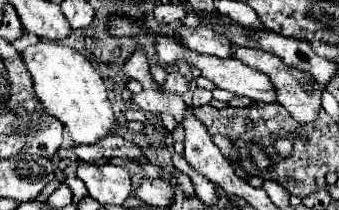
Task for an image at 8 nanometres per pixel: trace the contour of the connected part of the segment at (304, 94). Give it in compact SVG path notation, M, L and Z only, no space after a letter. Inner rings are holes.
M239 46L239 60L251 68L257 68L259 72L267 74L269 80L273 82L275 90L279 90L279 104L287 108L289 116L297 122L297 124L309 124L315 122L321 110L321 94L323 94L323 86L305 70L299 68L291 68L287 66L279 56L271 54L271 52L263 52L263 50L255 50L255 48L243 48Z

